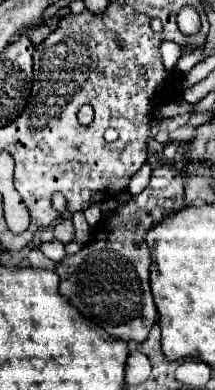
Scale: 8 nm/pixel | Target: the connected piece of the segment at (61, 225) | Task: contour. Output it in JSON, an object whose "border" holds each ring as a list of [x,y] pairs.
{"border":[[[61,219],[53,225],[53,237],[61,243],[69,243],[73,239],[73,221],[71,219]]]}

